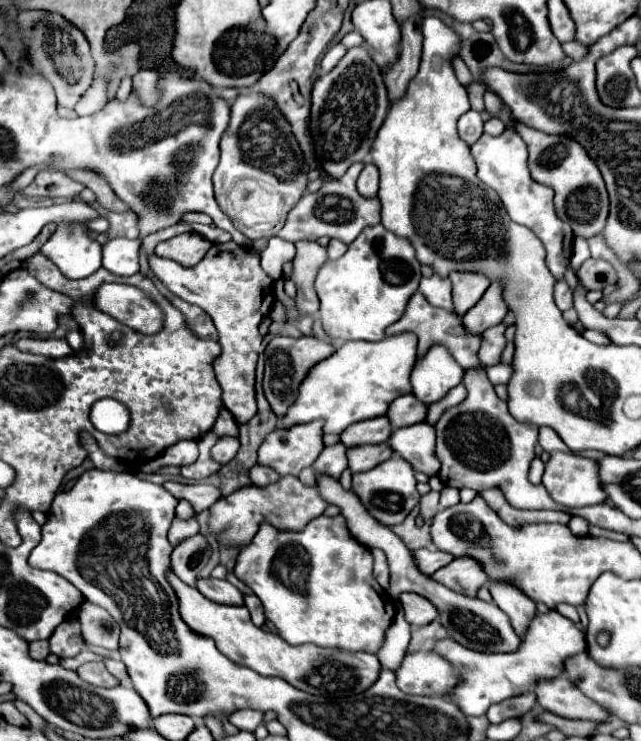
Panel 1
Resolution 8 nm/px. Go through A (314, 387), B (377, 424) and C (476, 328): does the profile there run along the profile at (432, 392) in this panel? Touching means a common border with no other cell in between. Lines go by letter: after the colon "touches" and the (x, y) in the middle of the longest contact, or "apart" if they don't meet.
A: touches (410, 376)
B: apart
C: apart

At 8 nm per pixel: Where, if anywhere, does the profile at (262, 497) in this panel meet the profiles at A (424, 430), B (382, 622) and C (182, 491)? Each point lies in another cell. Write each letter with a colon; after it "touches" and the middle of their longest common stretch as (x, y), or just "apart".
A: apart
B: touches (279, 529)
C: touches (214, 502)

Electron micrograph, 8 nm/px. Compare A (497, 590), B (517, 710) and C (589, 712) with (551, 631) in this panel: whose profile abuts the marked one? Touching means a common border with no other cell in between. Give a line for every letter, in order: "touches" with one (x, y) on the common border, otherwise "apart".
A: touches (528, 626)
B: touches (507, 698)
C: touches (547, 679)

